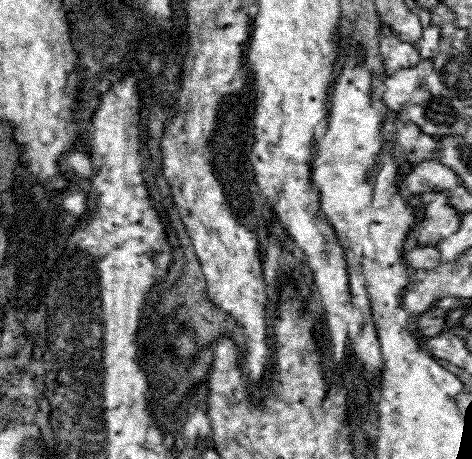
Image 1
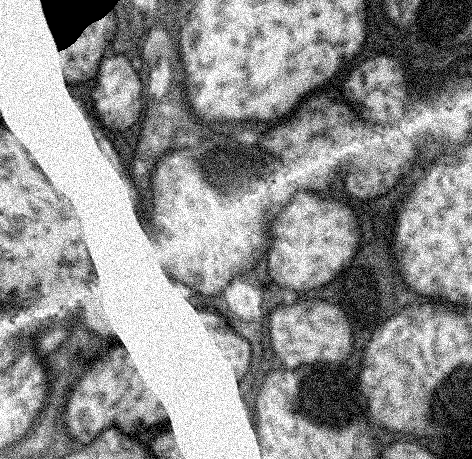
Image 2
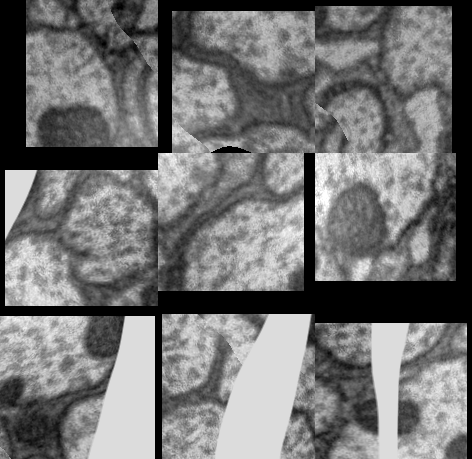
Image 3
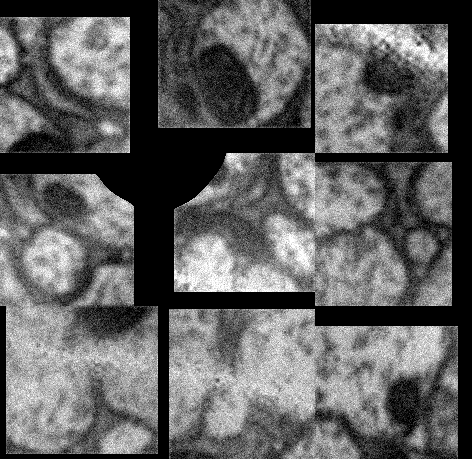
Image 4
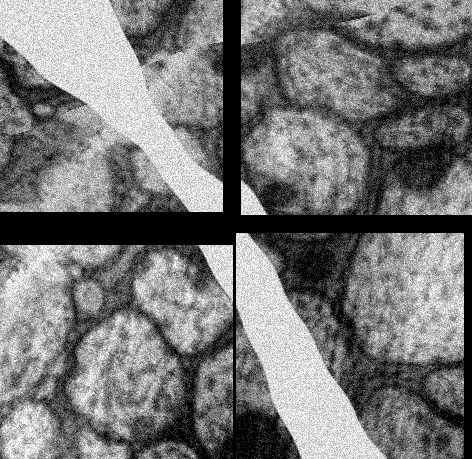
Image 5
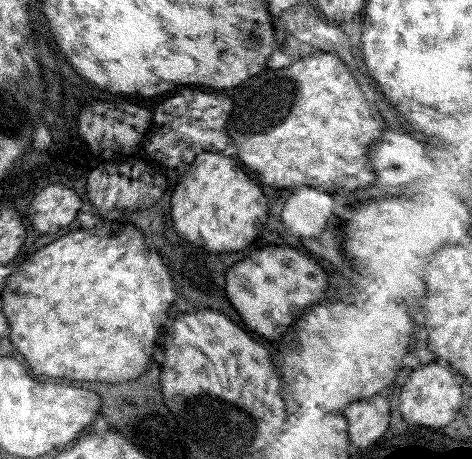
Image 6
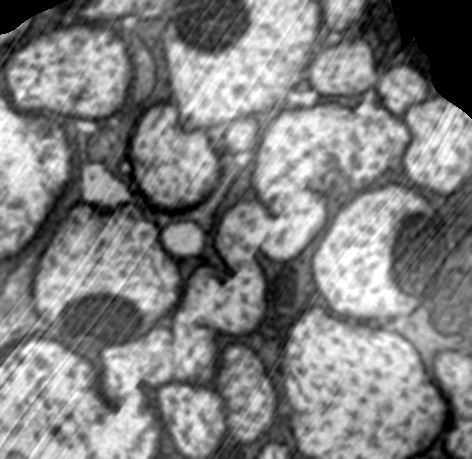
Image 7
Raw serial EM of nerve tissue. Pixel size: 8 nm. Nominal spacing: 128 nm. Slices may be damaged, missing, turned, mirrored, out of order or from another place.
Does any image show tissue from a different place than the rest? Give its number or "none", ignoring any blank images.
1

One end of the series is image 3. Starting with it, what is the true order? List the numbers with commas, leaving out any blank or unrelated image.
3, 5, 4, 6, 7, 2

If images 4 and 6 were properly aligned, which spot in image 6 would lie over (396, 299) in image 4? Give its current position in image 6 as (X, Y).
(401, 337)

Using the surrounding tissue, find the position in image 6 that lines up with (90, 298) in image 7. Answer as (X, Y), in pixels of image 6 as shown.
(293, 106)

